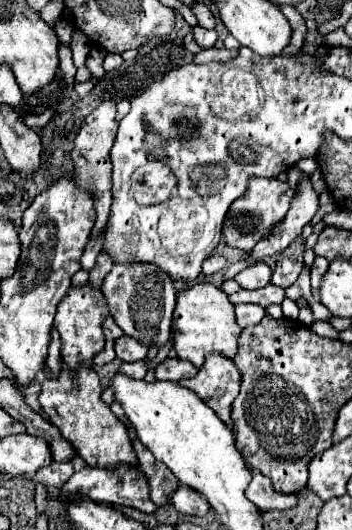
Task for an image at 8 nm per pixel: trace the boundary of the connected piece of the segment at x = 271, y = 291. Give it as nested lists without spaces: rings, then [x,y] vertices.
[[[267,285],[263,289],[253,289],[253,291],[239,289],[237,293],[229,295],[229,301],[233,305],[237,305],[237,303],[257,303],[261,307],[269,307],[273,303],[279,305],[283,299],[285,299],[285,291],[277,285]]]

